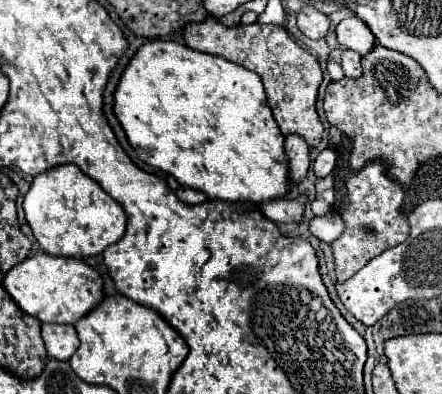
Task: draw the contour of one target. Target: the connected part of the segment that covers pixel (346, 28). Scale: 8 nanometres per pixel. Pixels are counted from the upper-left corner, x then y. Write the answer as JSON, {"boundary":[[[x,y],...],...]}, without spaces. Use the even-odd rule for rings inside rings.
{"boundary":[[[348,17],[342,23],[338,23],[336,35],[344,49],[356,51],[362,57],[368,55],[372,51],[372,47],[376,45],[370,29],[366,29],[366,25],[362,25],[362,21],[358,21],[358,17]]]}

